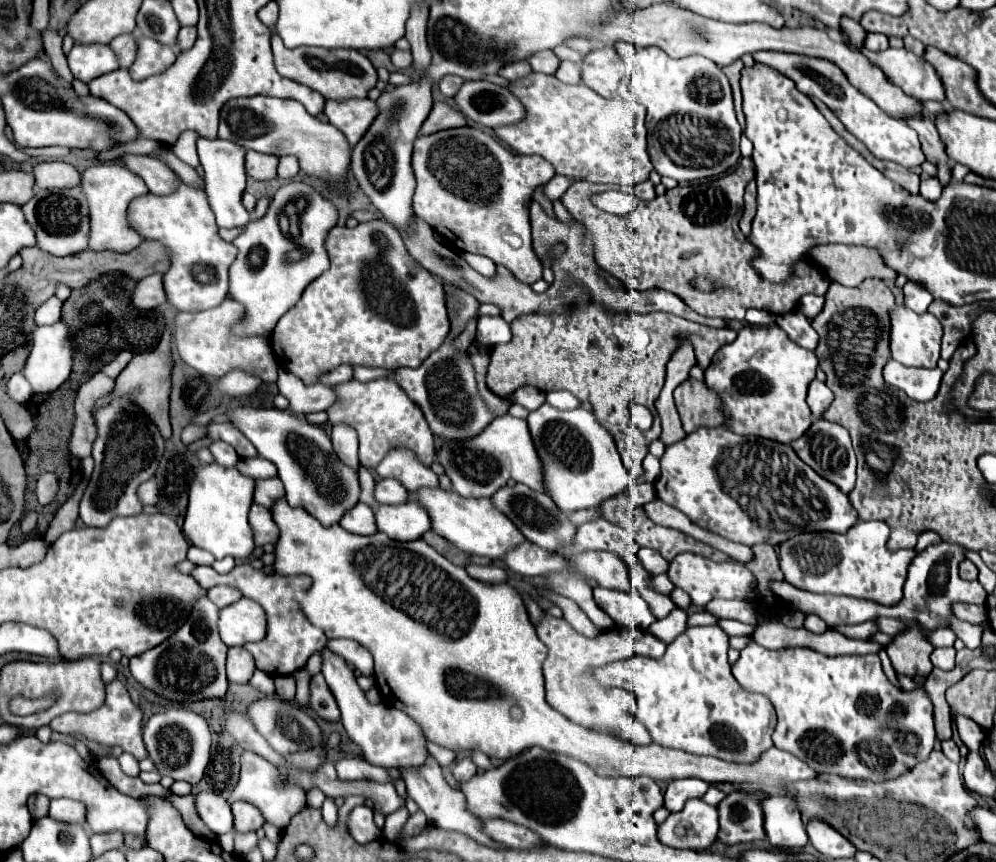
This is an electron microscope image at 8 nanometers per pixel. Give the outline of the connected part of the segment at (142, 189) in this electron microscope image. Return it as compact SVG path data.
M98 163L82 171L82 193L86 195L88 207L90 207L90 239L88 239L88 249L92 251L118 251L126 253L136 249L144 239L132 231L126 223L126 207L128 203L138 197L148 193L144 181L130 173L124 165L120 163Z

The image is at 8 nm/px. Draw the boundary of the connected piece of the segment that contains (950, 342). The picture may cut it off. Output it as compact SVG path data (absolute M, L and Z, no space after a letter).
M934 299L928 307L932 315L938 317L938 321L944 327L944 337L942 337L942 359L950 359L952 353L958 349L958 345L968 337L970 333L970 323L980 311L980 305L964 305L964 307L954 307L948 303L942 303L940 299Z

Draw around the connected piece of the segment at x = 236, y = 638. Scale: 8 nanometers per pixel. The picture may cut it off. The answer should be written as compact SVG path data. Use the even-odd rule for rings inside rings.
M242 597L220 611L218 633L228 647L244 645L248 641L262 641L266 635L264 609L252 599Z

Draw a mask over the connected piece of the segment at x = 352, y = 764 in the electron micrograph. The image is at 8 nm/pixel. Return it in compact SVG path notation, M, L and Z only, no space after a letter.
M342 759L336 763L336 771L338 771L338 777L344 781L374 779L378 783L394 783L394 779L388 777L388 771L384 767L376 767L360 759Z

